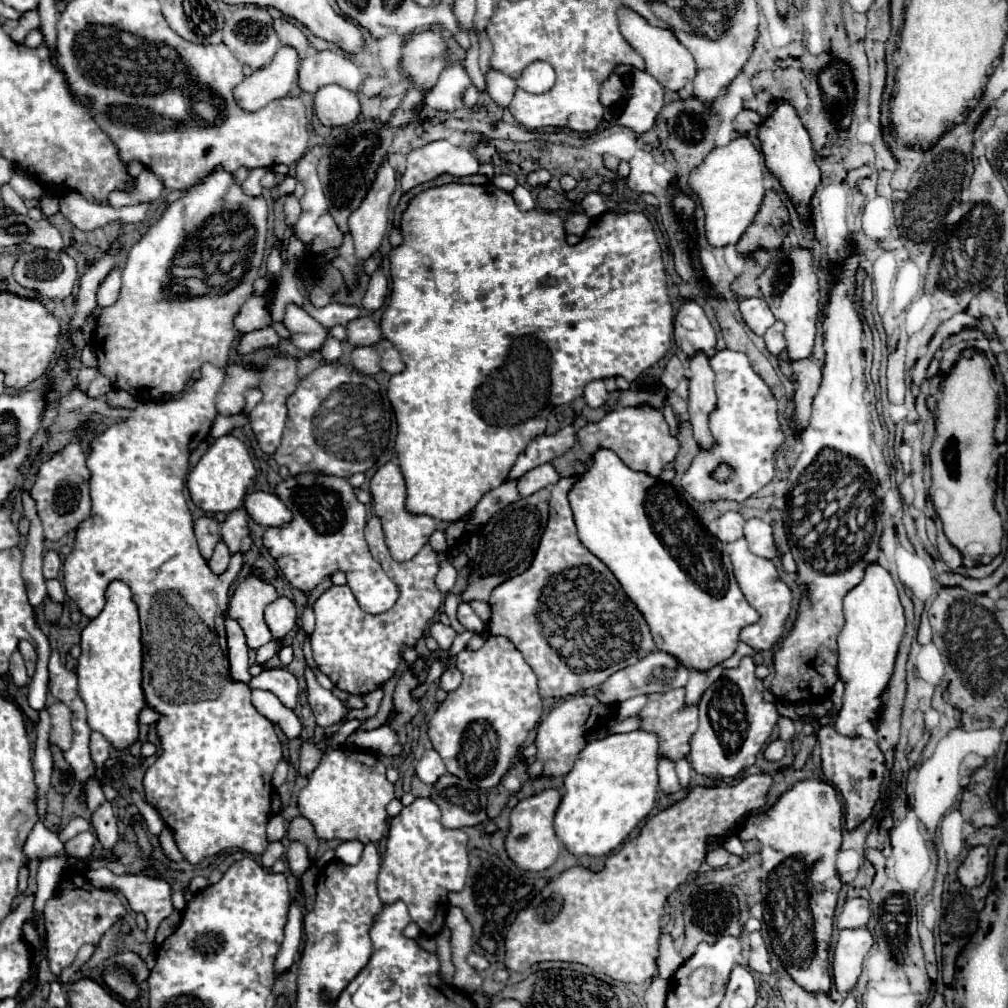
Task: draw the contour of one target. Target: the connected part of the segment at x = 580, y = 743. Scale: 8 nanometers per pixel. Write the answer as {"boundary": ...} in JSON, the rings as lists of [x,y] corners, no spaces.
{"boundary":[[[578,695],[578,697],[566,699],[562,705],[554,707],[550,711],[550,715],[540,723],[538,741],[536,741],[538,743],[538,759],[546,763],[546,775],[566,775],[572,769],[578,753],[586,745],[584,735],[590,729],[598,727],[598,719],[612,717],[612,711],[614,711],[614,707],[604,705],[598,699],[588,697],[588,695]]]}

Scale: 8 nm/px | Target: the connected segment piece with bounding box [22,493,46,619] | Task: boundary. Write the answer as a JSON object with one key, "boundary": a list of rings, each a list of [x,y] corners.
{"boundary":[[[22,493],[22,503],[24,503],[24,511],[26,517],[30,519],[30,533],[26,537],[26,547],[24,547],[24,563],[22,563],[22,579],[26,583],[26,591],[28,591],[28,603],[34,609],[34,617],[38,619],[38,607],[42,605],[44,597],[46,597],[46,585],[44,585],[44,575],[42,575],[42,543],[44,543],[44,535],[42,535],[42,525],[40,519],[36,515],[36,507],[34,501],[30,499],[28,493]]]}

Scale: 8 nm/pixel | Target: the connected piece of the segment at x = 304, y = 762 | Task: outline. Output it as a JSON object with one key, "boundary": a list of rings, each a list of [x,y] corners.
{"boundary":[[[302,743],[300,745],[300,775],[310,775],[320,763],[322,753],[324,753],[324,743],[320,745]]]}

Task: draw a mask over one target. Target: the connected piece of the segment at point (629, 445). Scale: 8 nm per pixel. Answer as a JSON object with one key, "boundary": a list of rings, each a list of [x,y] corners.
{"boundary":[[[620,407],[610,411],[602,421],[588,423],[578,431],[578,441],[586,457],[592,457],[596,449],[614,451],[624,465],[632,471],[644,471],[650,477],[658,477],[660,471],[674,461],[680,451],[680,441],[670,433],[670,427],[662,415],[662,411],[654,407]]]}

